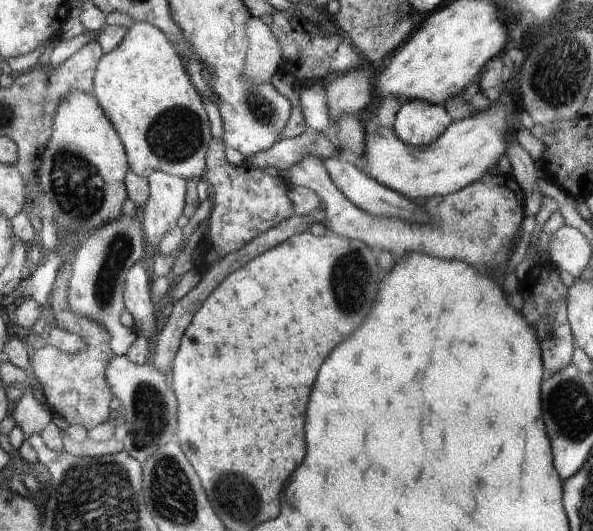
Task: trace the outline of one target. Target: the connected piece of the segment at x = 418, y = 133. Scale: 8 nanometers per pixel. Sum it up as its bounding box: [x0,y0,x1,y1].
[392,100,452,147]

